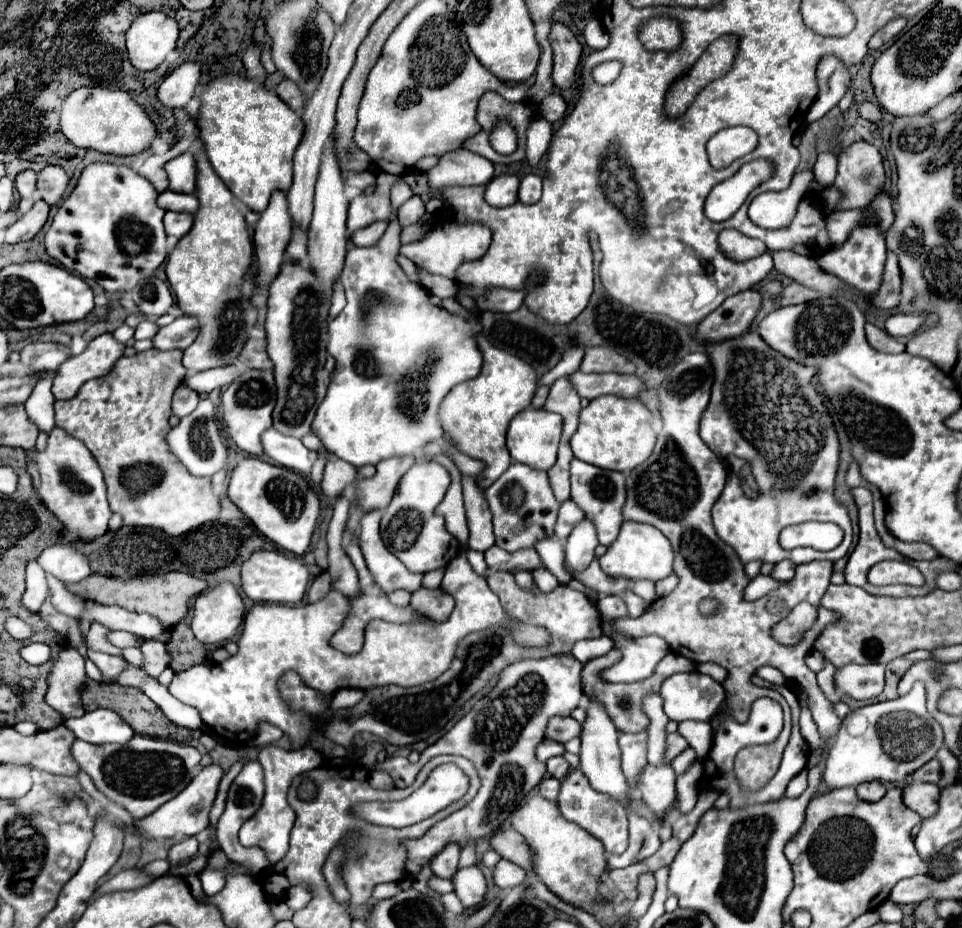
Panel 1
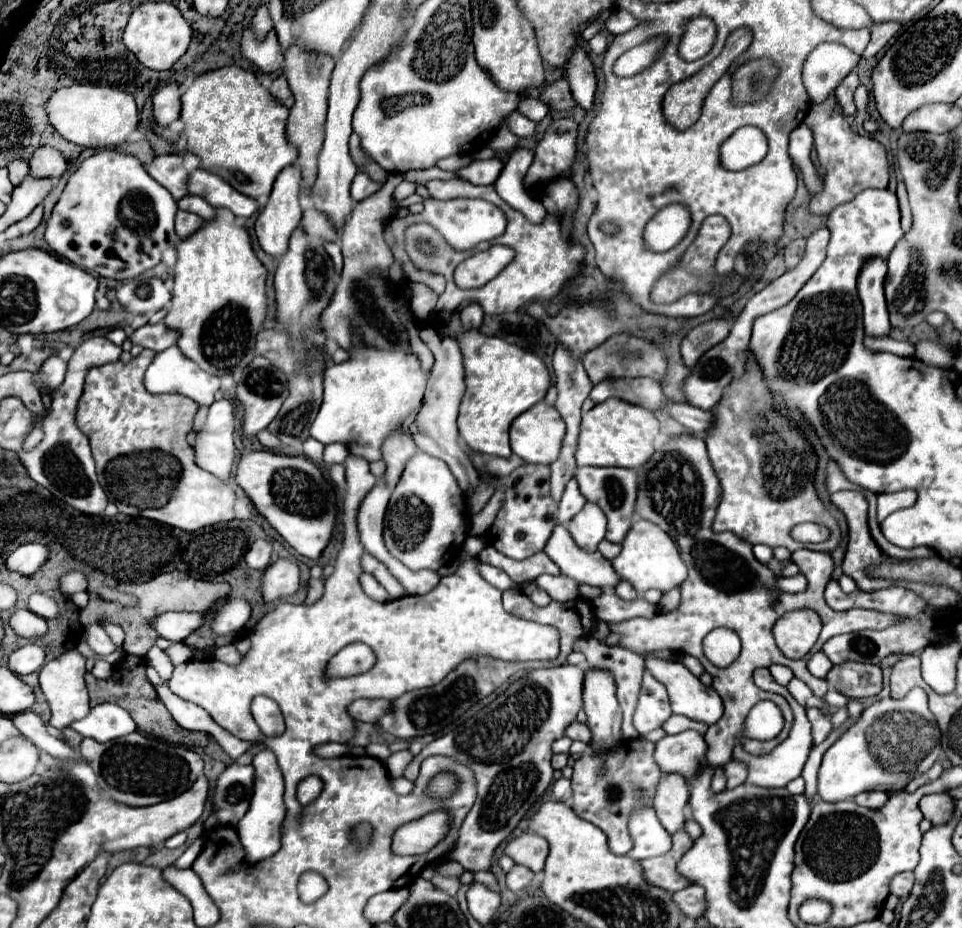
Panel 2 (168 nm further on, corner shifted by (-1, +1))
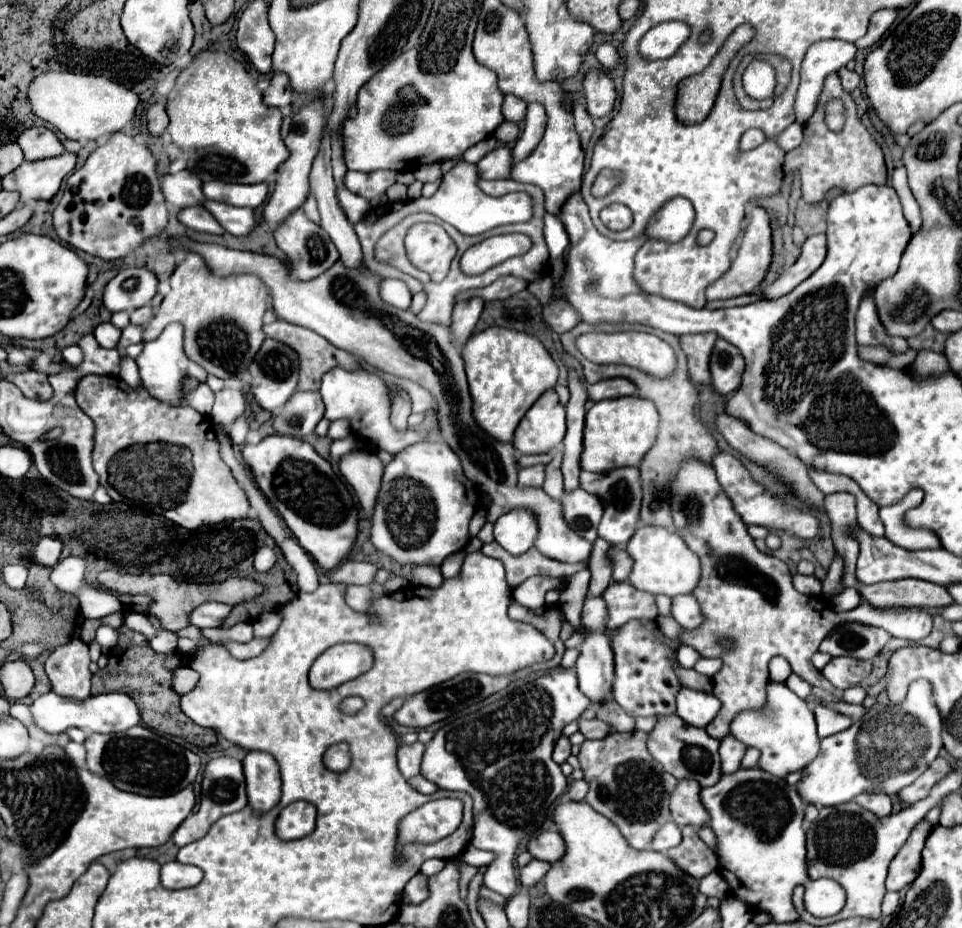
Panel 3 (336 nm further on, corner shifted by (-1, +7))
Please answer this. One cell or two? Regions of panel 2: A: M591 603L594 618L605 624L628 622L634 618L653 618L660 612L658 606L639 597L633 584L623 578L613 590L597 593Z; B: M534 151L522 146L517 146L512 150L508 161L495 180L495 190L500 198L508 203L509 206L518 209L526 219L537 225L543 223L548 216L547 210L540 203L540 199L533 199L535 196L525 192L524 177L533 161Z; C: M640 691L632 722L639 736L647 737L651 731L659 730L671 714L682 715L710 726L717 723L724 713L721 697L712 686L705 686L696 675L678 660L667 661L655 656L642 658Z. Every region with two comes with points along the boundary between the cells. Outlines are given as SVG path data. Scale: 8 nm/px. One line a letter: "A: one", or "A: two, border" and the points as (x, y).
A: two, border (612, 591), (621, 598), (632, 599), (638, 597)
B: one
C: two, border (643, 670), (648, 669), (664, 685), (673, 713)

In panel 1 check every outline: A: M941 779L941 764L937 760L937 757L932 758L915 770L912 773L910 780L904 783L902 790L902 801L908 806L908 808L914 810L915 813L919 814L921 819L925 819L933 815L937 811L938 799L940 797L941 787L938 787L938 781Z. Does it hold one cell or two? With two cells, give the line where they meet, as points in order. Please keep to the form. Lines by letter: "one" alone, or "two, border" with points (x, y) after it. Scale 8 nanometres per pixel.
A: two, border (910, 780), (927, 781), (937, 784)

